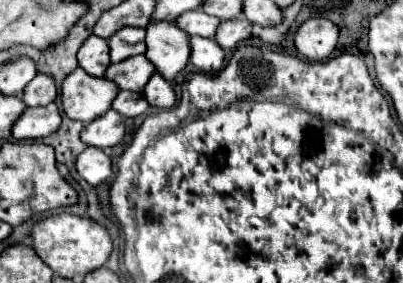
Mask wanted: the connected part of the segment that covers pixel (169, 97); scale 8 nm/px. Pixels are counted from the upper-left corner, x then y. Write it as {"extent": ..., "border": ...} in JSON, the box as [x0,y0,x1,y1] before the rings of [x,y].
{"extent":[143,73,175,109],"border":[[[153,73],[149,83],[143,89],[143,97],[147,99],[149,105],[159,107],[159,109],[171,109],[175,105],[175,93],[159,73]]]}

